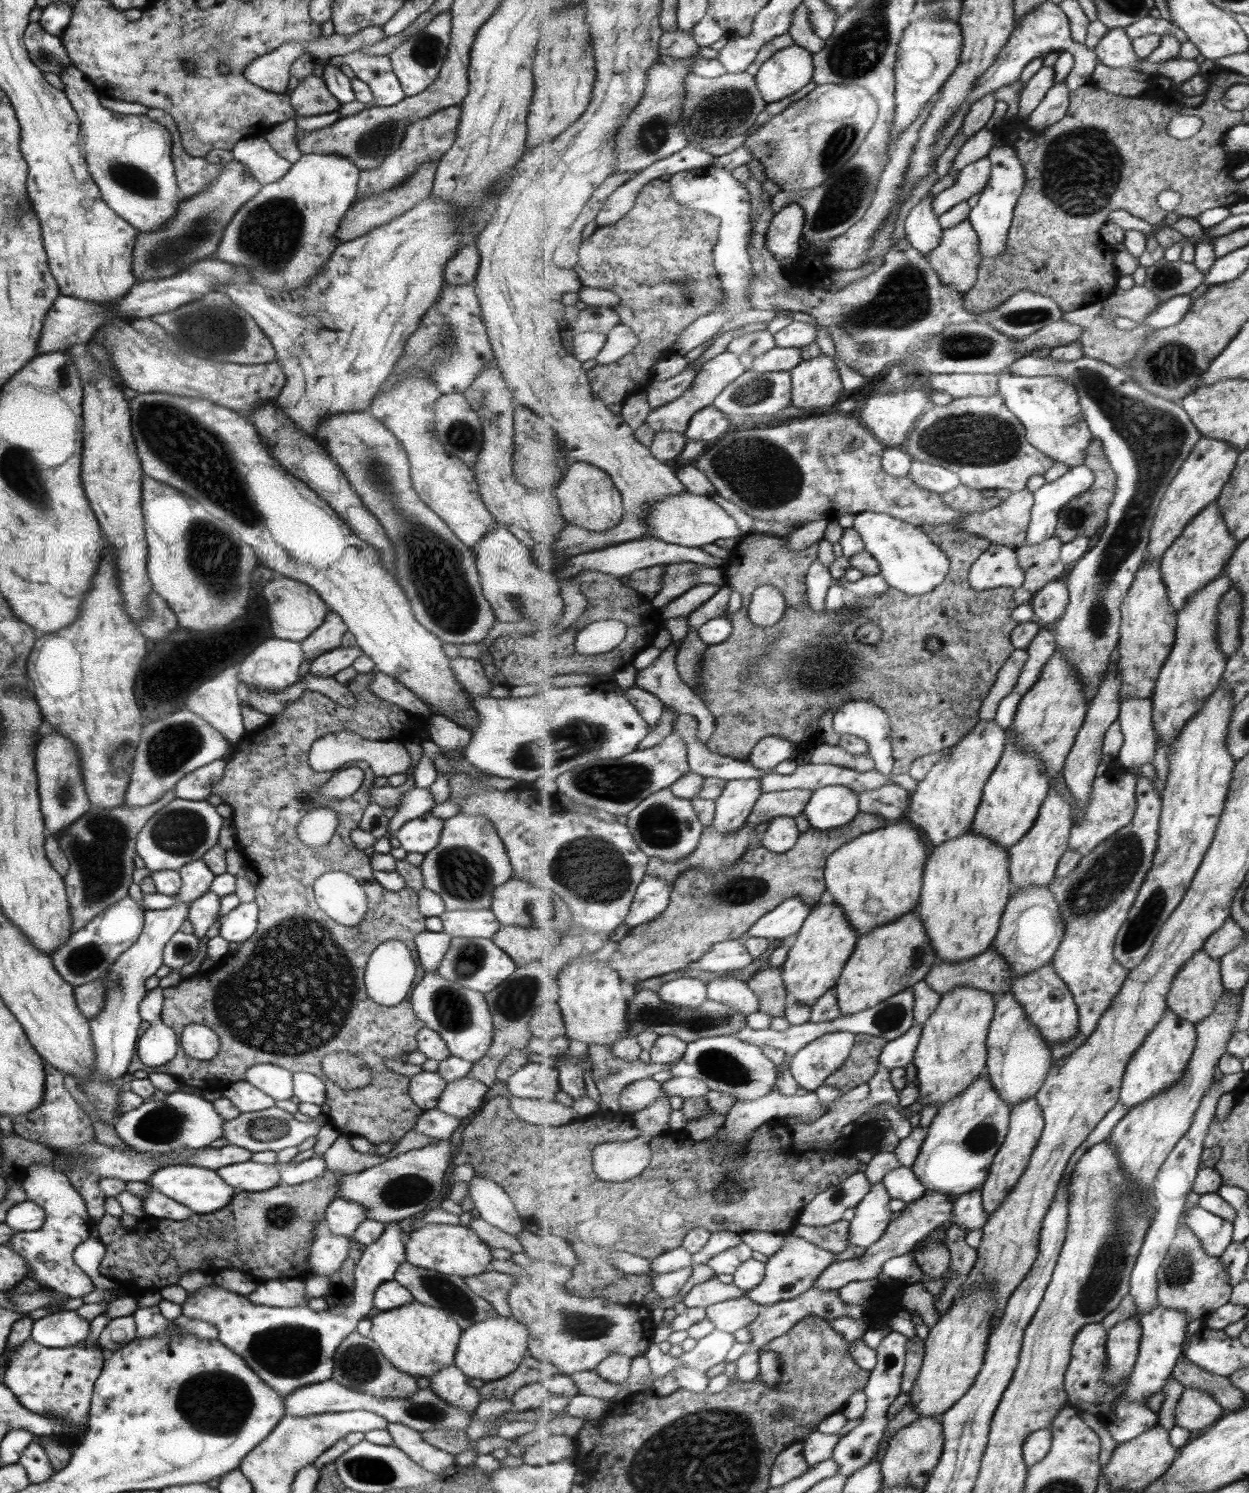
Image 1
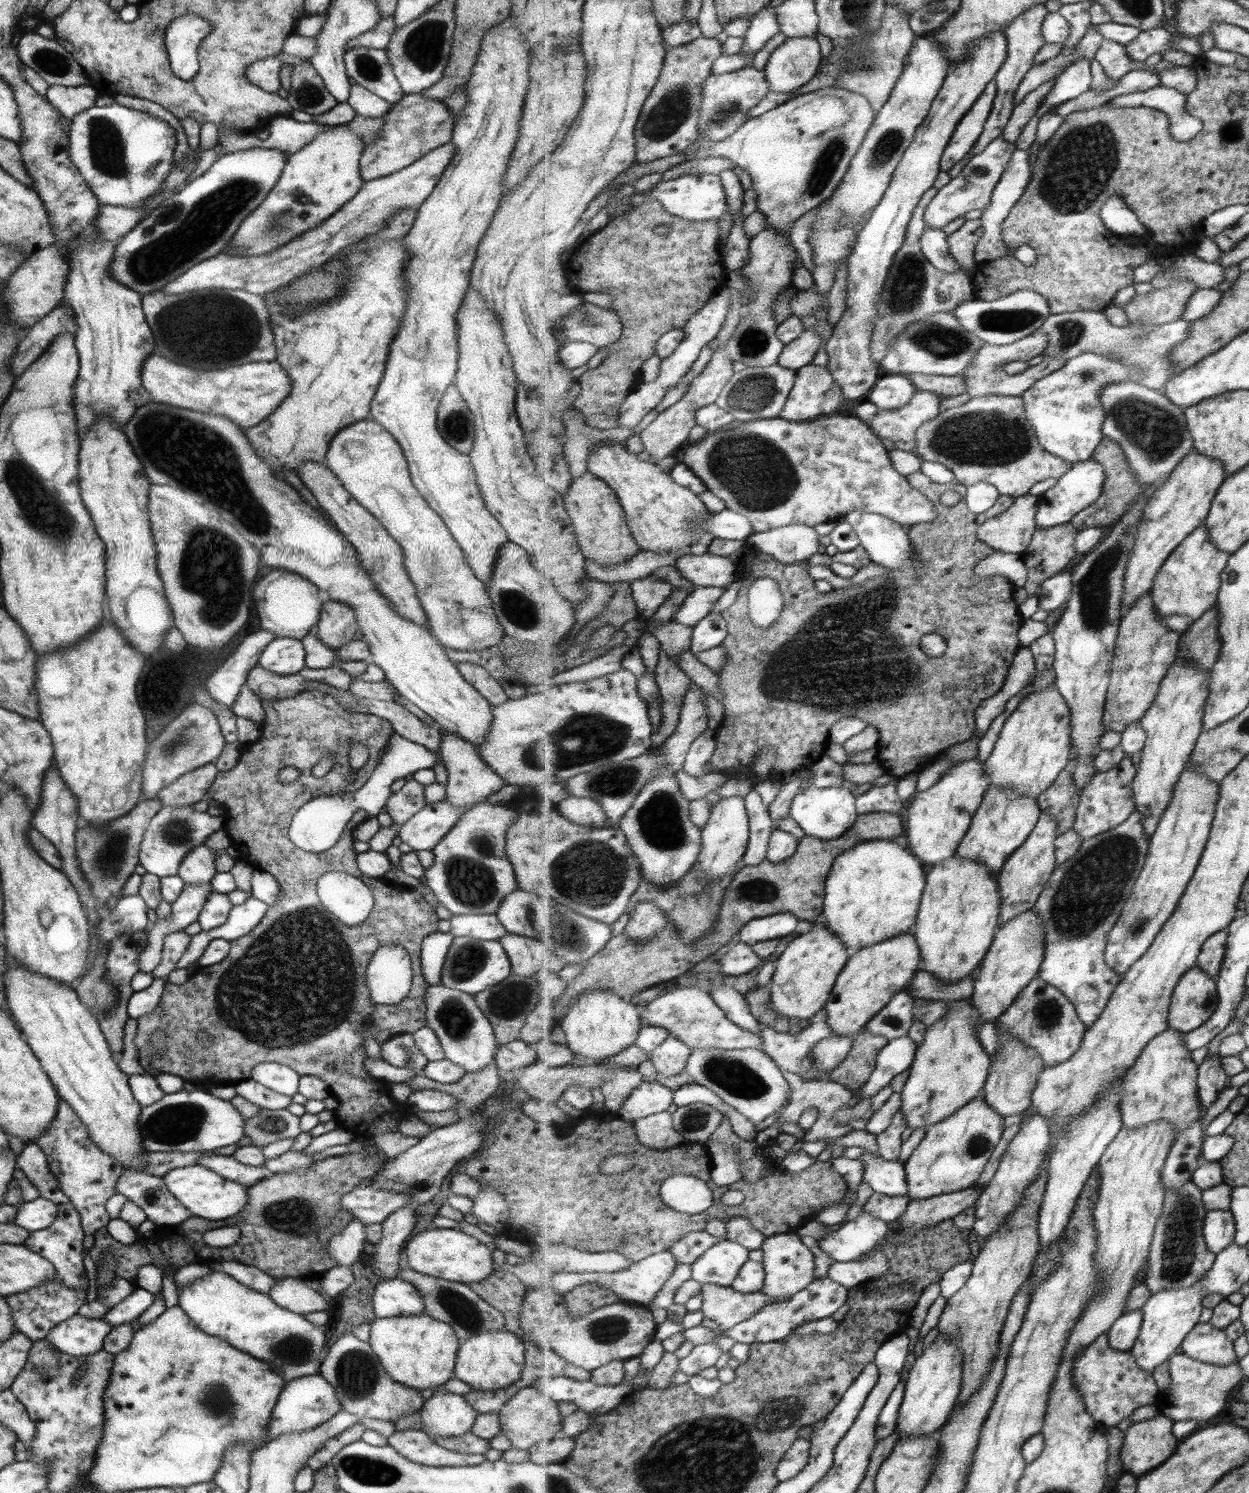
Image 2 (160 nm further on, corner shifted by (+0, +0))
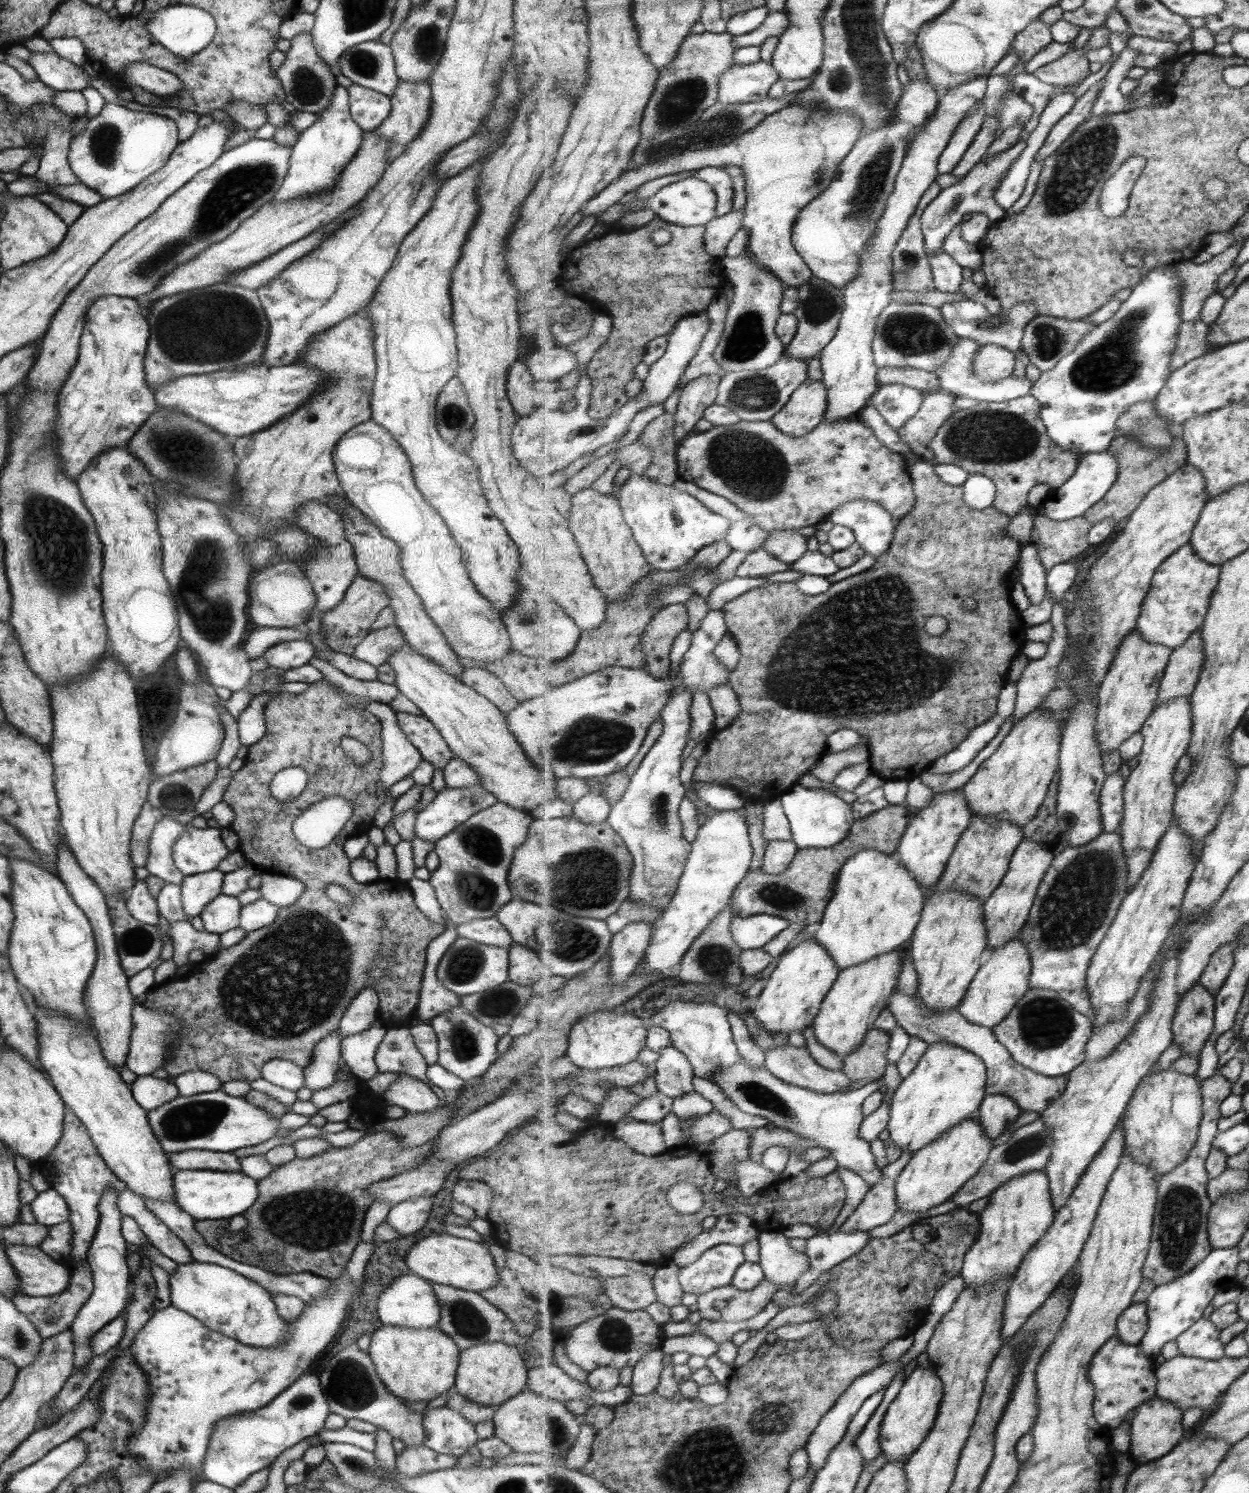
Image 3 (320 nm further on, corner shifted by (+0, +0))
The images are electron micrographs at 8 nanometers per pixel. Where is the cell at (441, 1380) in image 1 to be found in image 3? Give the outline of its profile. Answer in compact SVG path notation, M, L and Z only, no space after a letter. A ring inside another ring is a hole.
M445 1406L423 1414L422 1427L422 1445L437 1454L458 1458L478 1441L474 1425L467 1422L458 1412Z

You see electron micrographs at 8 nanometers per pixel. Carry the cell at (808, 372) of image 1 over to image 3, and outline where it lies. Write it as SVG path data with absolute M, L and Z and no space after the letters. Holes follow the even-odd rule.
M808 378L791 400L770 421L785 435L805 437L824 422L828 407L828 390L821 380Z

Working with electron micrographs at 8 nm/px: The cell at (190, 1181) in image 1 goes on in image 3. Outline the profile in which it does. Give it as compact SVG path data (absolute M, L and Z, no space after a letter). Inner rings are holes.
M173 1169L173 1190L176 1205L196 1220L219 1220L244 1213L255 1202L257 1182L241 1171L211 1172L211 1170Z

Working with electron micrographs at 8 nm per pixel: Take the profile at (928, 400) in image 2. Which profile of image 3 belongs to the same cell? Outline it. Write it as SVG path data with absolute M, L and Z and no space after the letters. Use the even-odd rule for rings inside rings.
M927 392L919 412L901 430L897 430L899 438L923 460L935 462L935 453L930 449L931 441L959 409L955 399L956 396L949 392Z

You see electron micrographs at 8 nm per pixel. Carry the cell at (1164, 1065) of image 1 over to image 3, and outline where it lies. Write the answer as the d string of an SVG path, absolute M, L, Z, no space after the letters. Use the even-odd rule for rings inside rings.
M1173 1068L1150 1071L1138 1086L1123 1116L1126 1152L1139 1163L1153 1167L1159 1178L1187 1161L1199 1139L1203 1120L1201 1080Z

